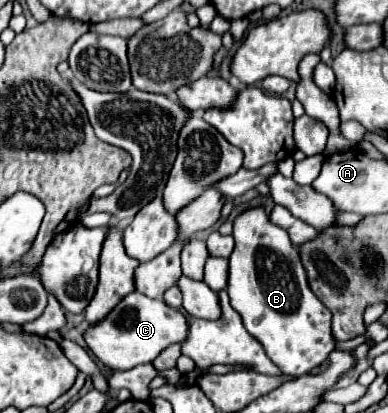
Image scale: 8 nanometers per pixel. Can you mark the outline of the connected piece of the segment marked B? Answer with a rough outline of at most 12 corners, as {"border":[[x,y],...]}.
{"border":[[264,207],[234,219],[228,295],[288,375],[334,349],[330,311]]}

